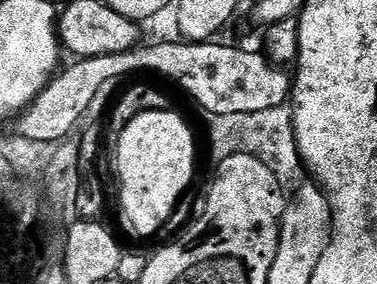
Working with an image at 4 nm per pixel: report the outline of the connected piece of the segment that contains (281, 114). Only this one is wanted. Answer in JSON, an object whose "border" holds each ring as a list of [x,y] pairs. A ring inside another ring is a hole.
{"border":[[[284,104],[260,112],[237,113],[230,116],[207,114],[205,120],[209,128],[214,161],[220,162],[237,154],[255,155],[273,172],[281,190],[293,192],[303,184],[307,172],[296,148],[294,109],[290,105]]]}

